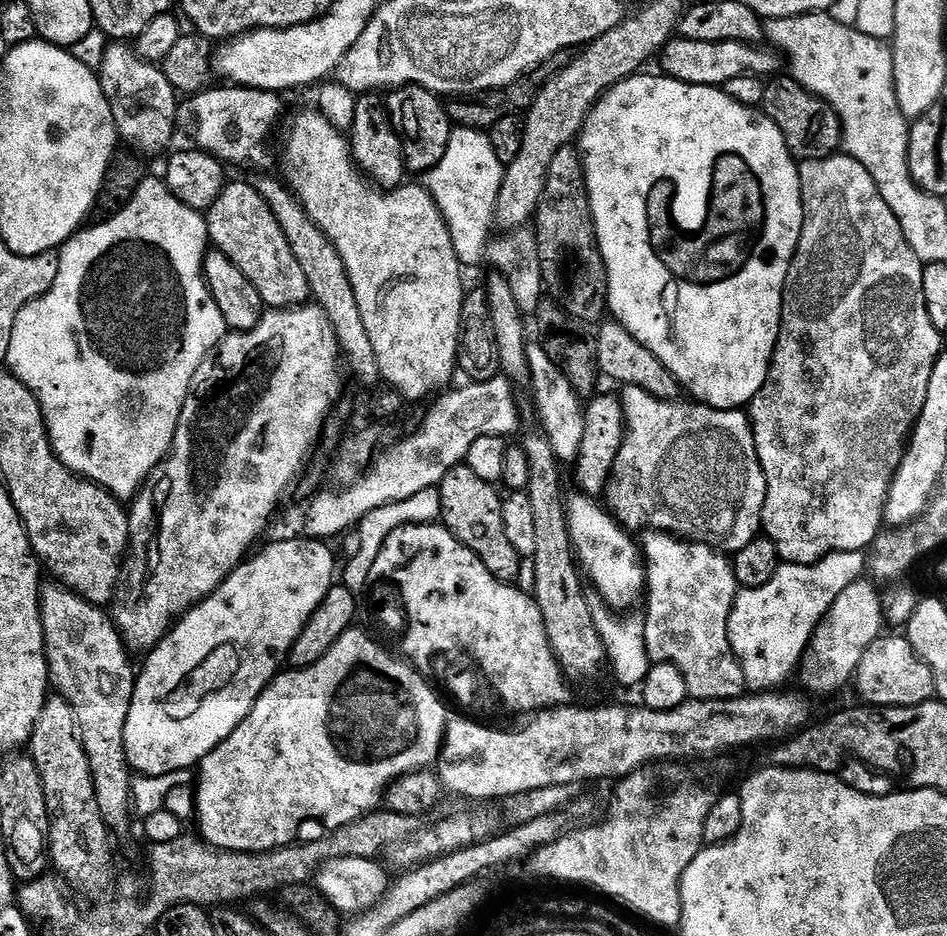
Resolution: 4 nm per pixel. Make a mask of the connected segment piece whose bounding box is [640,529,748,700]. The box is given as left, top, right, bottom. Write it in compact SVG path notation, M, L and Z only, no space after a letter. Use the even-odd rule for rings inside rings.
M645 529L641 536L646 589L643 621L650 662L672 664L672 656L656 656L656 652L652 652L652 612L656 612L656 620L664 624L664 632L672 632L672 628L684 620L684 612L667 613L664 608L662 613L660 604L688 604L684 596L692 592L692 596L700 600L700 621L695 625L700 629L700 700L735 700L745 695L748 690L745 671L729 642L730 610L740 589L731 559L708 544L682 540L668 532Z

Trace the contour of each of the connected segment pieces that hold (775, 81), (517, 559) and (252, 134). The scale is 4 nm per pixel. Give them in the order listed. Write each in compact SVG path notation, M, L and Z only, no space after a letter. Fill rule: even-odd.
M780 74L765 83L762 111L782 130L782 138L797 161L823 160L841 151L842 133L836 111L805 90L791 75Z
M467 463L459 464L450 470L440 485L440 514L444 527L462 542L480 559L482 566L494 574L494 578L505 582L516 582L522 558L518 550L514 550L510 538L506 538L506 522L502 522L502 506L504 505L497 485L486 482L470 470Z
M209 86L203 92L189 95L176 110L176 123L181 133L193 140L195 147L209 152L221 162L264 164L268 160L268 139L284 112L281 97L274 92L243 86Z

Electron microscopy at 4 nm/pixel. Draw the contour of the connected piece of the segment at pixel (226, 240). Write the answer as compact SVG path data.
M225 183L218 202L208 209L206 219L208 238L215 251L226 254L226 258L254 282L269 309L295 308L309 299L306 274L302 274L302 266L298 266L298 258L294 258L294 250L290 250L290 242L286 242L278 218L274 218L255 186Z

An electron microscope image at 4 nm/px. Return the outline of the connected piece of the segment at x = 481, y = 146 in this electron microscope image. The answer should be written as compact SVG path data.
M457 127L448 140L442 162L426 173L428 192L450 230L454 254L458 254L465 269L484 264L490 251L488 235L494 232L494 226L488 222L488 212L496 212L496 199L505 171L505 164L500 161L498 154L494 154L492 141L483 131Z

